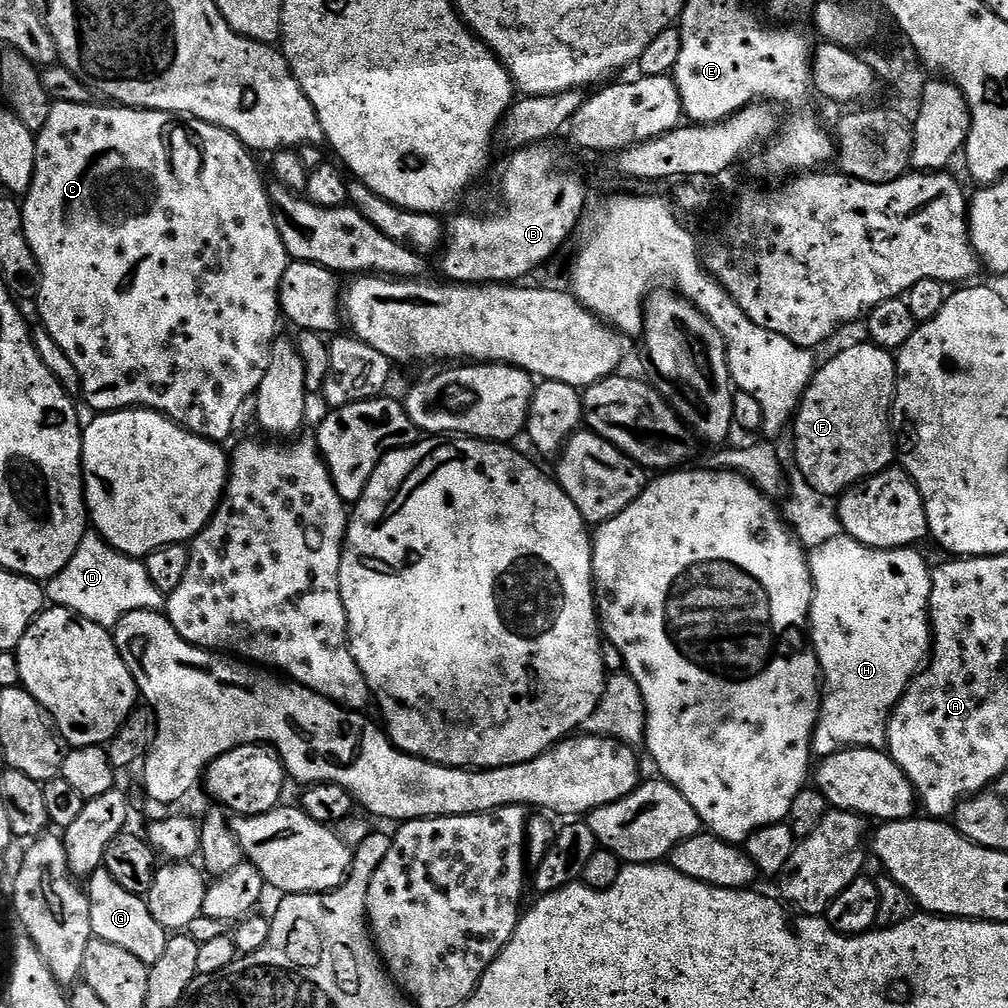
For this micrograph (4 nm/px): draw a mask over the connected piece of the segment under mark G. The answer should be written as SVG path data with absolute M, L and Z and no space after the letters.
M102 866L87 877L86 891L90 902L90 926L95 939L114 942L114 946L122 946L122 950L134 954L134 958L149 966L162 958L170 932L156 921L154 914L150 914L145 897L122 890L122 886L118 886Z

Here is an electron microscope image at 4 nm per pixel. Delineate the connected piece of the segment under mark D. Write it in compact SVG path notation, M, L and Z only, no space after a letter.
M95 530L85 531L74 558L53 580L47 581L46 600L49 605L69 608L90 622L109 630L115 629L116 623L126 614L146 610L158 612L165 607L166 596L150 582L143 559L127 556L111 548Z

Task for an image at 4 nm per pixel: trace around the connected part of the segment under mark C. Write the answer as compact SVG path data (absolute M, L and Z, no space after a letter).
M74 102L53 103L49 110L49 117L46 124L42 126L40 132L36 133L36 165L34 166L34 178L30 190L25 192L22 197L22 207L24 210L24 229L26 238L30 242L30 250L34 250L34 258L40 276L40 297L36 304L40 307L39 323L66 350L70 362L74 362L74 370L78 370L80 379L79 395L84 396L84 400L93 409L93 413L119 412L122 408L150 408L154 412L160 412L164 416L169 416L176 424L181 424L187 432L198 434L207 440L224 442L224 439L232 432L232 427L236 424L236 415L240 412L240 407L244 403L251 401L256 395L258 386L262 382L262 374L266 374L266 366L270 366L270 350L272 343L276 341L278 329L276 323L281 323L282 313L280 311L280 283L282 274L286 274L290 257L282 238L278 234L278 226L274 222L272 207L268 201L268 189L266 180L260 177L260 172L256 169L253 153L244 147L243 142L234 134L219 128L217 124L207 124L201 120L191 118L178 118L174 112L149 112L147 110L137 110L123 106L104 106L99 108L99 103L75 104Z

